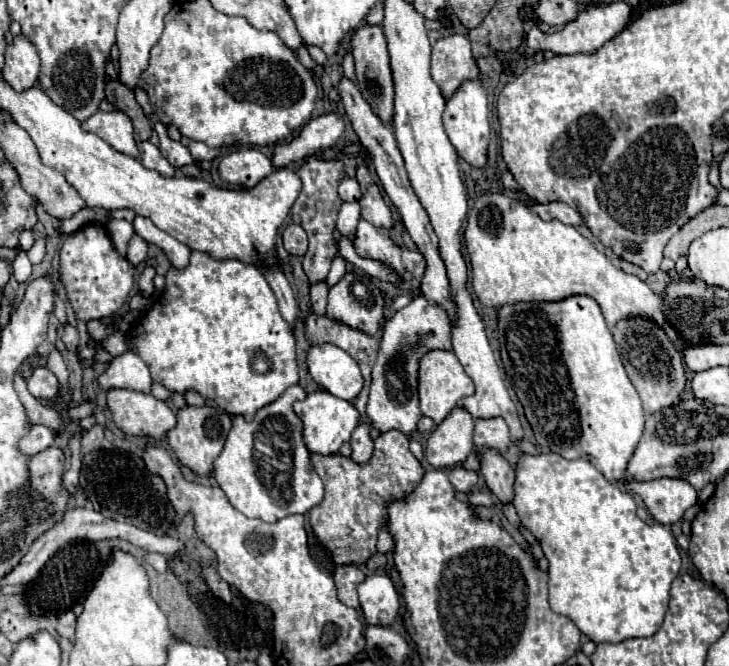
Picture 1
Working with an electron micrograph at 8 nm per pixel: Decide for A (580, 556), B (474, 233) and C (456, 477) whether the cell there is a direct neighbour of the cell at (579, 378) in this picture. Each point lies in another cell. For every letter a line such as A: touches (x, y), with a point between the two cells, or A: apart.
A: touches (588, 461)
B: touches (564, 299)
C: apart

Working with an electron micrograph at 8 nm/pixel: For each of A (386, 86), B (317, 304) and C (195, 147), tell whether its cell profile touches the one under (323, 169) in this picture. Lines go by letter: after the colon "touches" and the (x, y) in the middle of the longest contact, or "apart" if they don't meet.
A: apart
B: touches (317, 281)
C: apart

